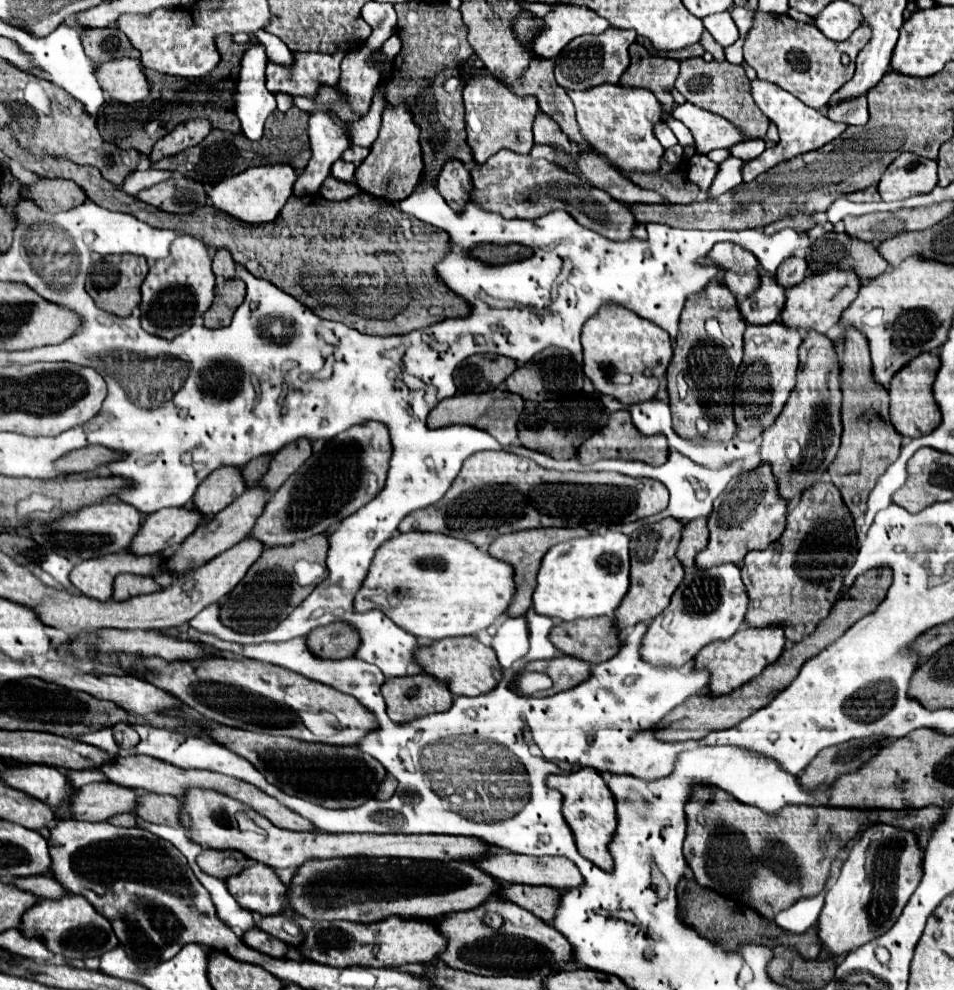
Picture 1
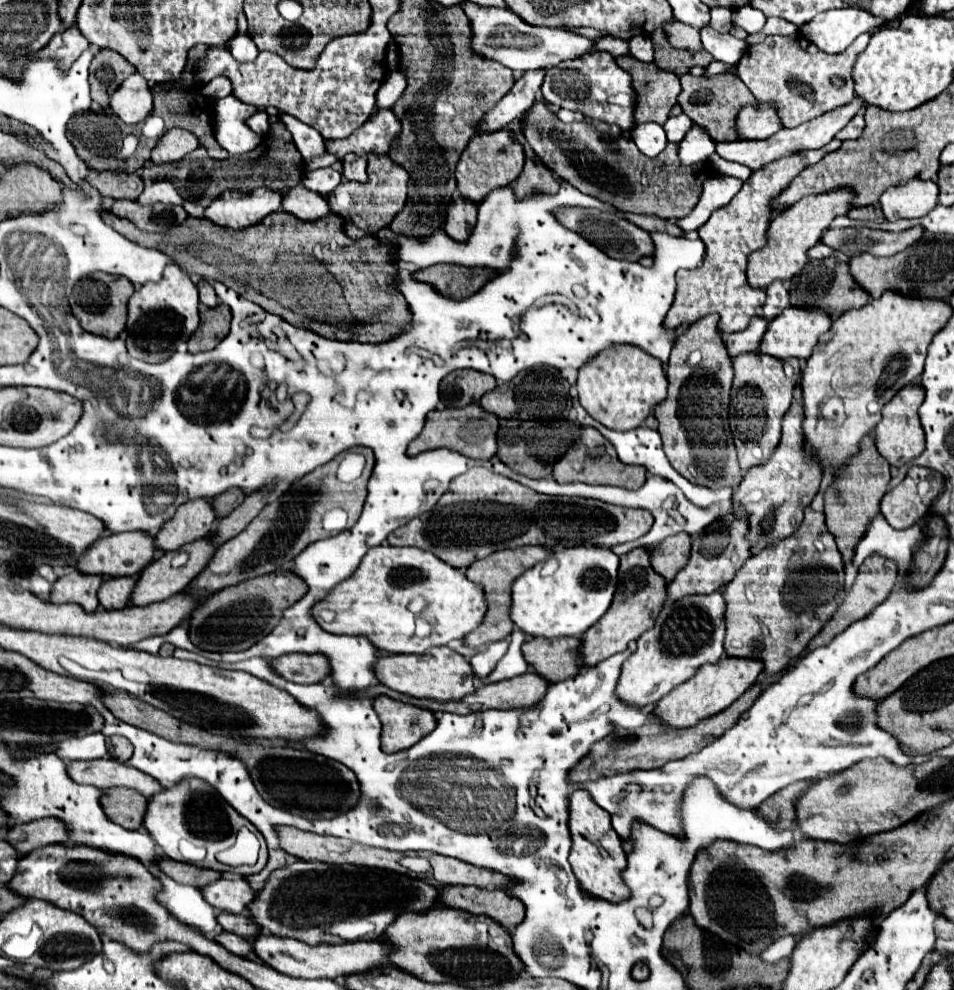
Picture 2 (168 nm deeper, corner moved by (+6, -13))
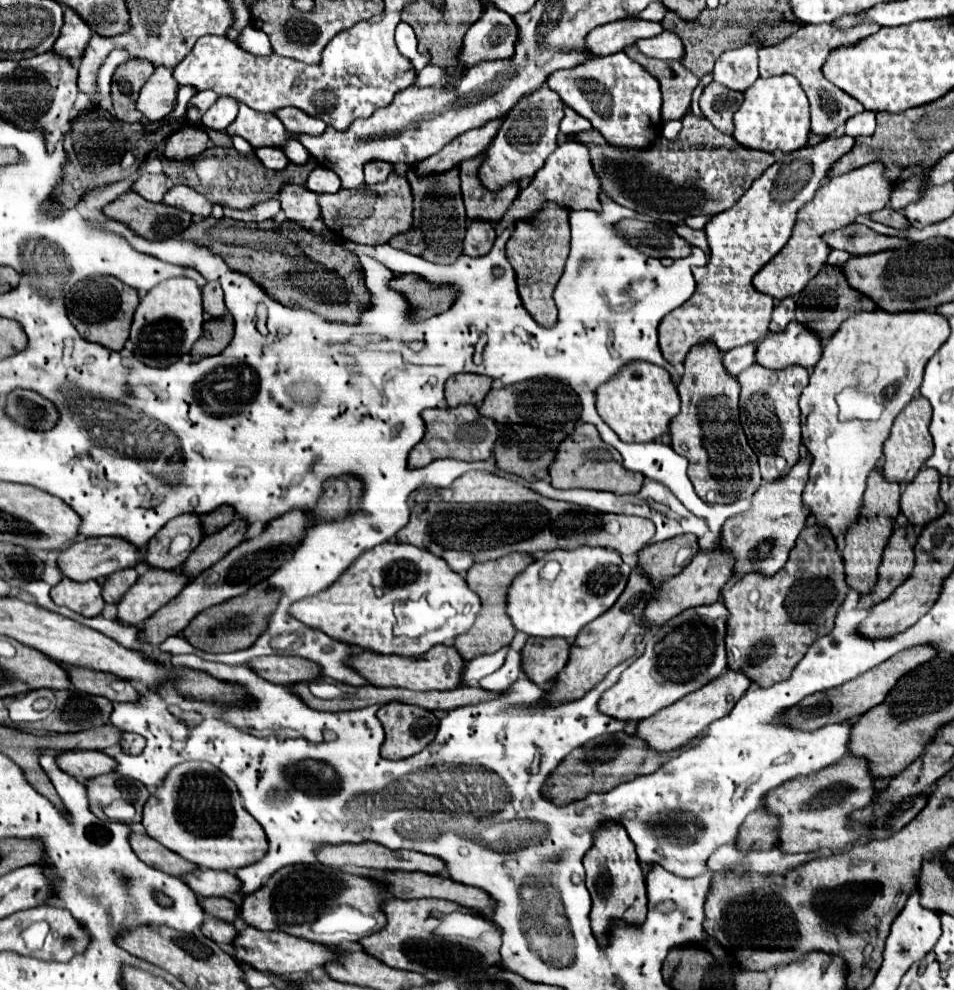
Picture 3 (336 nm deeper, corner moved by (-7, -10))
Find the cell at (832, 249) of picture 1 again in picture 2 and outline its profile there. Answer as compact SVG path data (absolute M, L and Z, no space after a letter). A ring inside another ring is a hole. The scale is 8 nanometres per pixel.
M835 256L823 258L819 262L807 262L805 268L789 280L789 294L793 306L807 306L807 308L823 308L833 318L843 314L845 310L865 306L865 302L871 298L871 294L857 284L857 280L849 272L847 262L839 262Z

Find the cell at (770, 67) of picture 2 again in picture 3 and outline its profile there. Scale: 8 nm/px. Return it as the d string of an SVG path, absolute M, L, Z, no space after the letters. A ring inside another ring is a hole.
M860 21L856 23L852 29L848 31L840 31L836 29L832 23L818 23L818 25L806 25L800 27L794 35L790 35L788 39L784 39L778 45L772 47L762 47L758 51L758 59L760 59L760 77L772 77L772 75L782 75L782 73L790 73L794 75L802 89L806 91L806 97L810 101L810 113L812 113L812 133L814 135L822 135L828 137L832 135L840 125L844 125L852 115L862 113L864 107L860 107L860 103L856 103L850 95L844 95L844 91L840 91L838 87L832 87L830 81L824 79L822 75L822 65L824 59L828 57L828 51L836 49L836 45L842 43L856 43L862 37L868 37L872 33L876 33L880 27L874 21Z

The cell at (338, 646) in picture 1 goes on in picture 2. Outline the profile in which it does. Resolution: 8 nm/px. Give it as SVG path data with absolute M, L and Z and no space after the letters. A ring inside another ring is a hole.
M285 654L275 658L273 668L287 680L297 684L315 684L331 676L329 658L323 654Z

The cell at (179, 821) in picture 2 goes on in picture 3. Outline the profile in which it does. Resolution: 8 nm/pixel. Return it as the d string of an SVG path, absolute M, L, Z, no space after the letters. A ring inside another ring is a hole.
M186 761L170 769L162 785L144 803L146 833L186 861L222 871L236 871L264 855L268 841L256 819L242 807L232 779L206 761Z

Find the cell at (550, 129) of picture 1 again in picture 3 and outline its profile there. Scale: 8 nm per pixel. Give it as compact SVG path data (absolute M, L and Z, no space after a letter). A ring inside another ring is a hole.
M548 203L548 207L544 207L544 211L536 215L536 223L518 223L512 231L512 237L506 243L506 257L516 273L520 299L526 311L542 327L552 327L556 323L558 311L556 311L552 293L562 275L568 251L570 251L568 211L564 211L562 207L556 207L556 203Z

